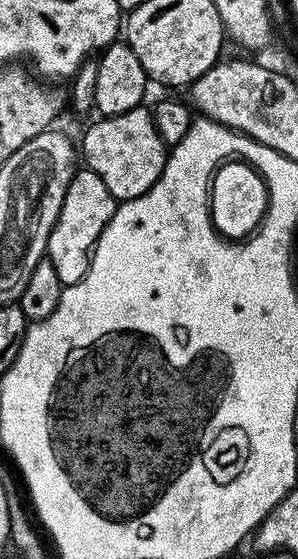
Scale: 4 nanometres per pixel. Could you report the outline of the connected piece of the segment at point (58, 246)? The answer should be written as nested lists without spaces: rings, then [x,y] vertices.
[[[77,168],[70,179],[70,187],[66,187],[66,195],[62,199],[62,211],[50,231],[46,260],[54,263],[54,271],[58,271],[61,285],[78,283],[86,275],[92,262],[92,250],[110,219],[116,214],[117,199],[110,195],[106,183],[98,179],[98,175],[90,168]]]

